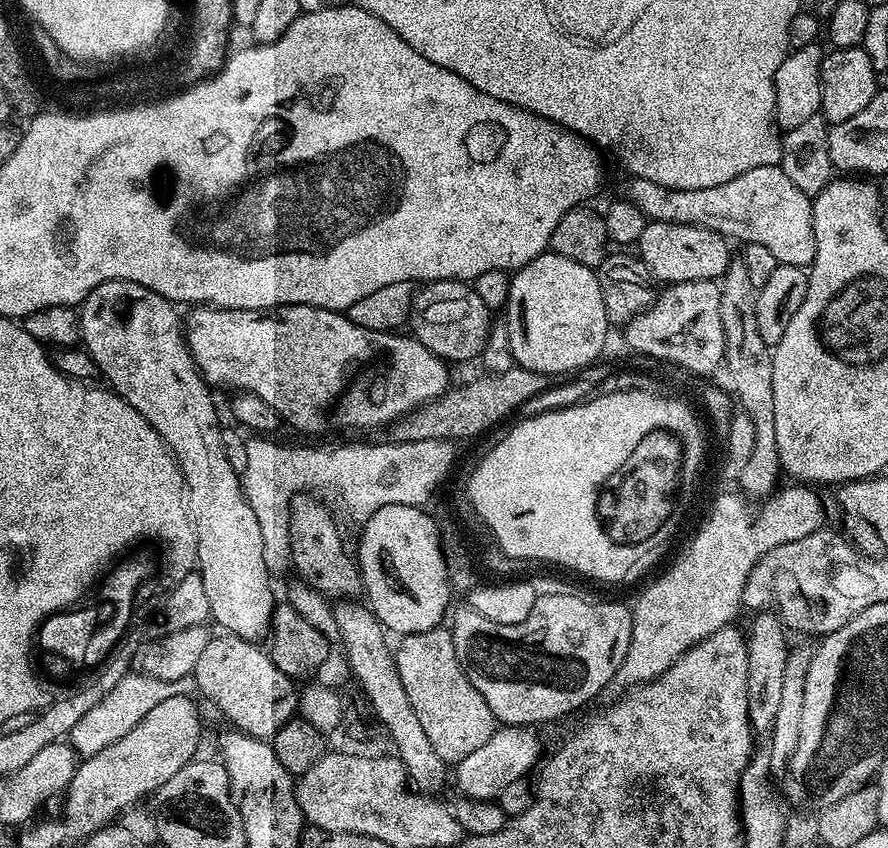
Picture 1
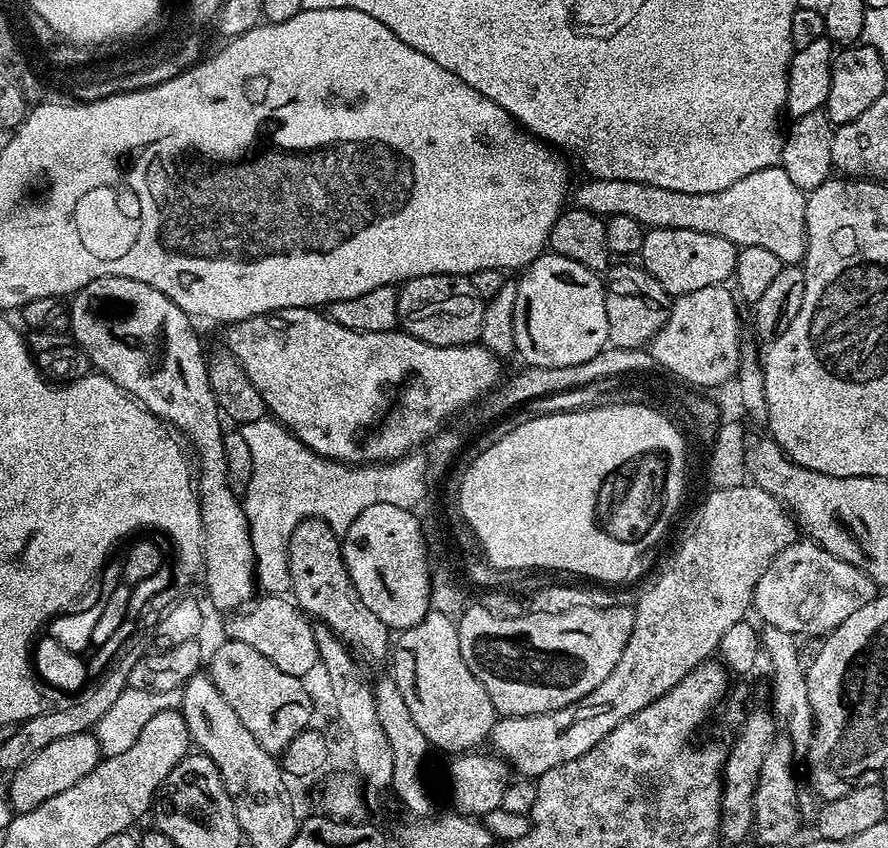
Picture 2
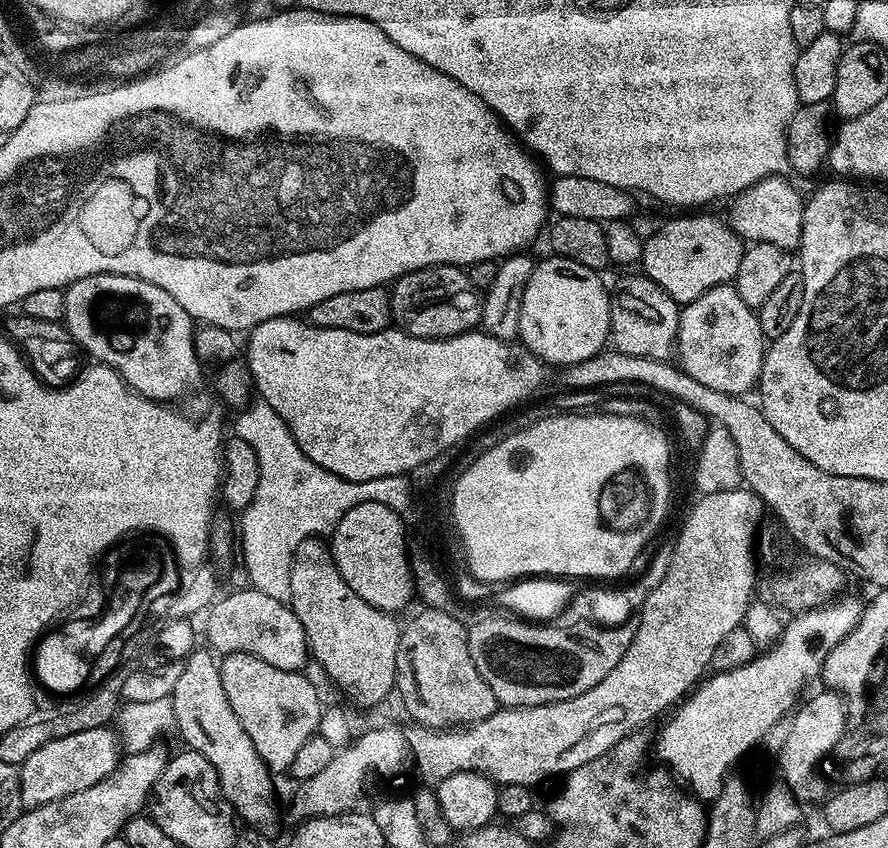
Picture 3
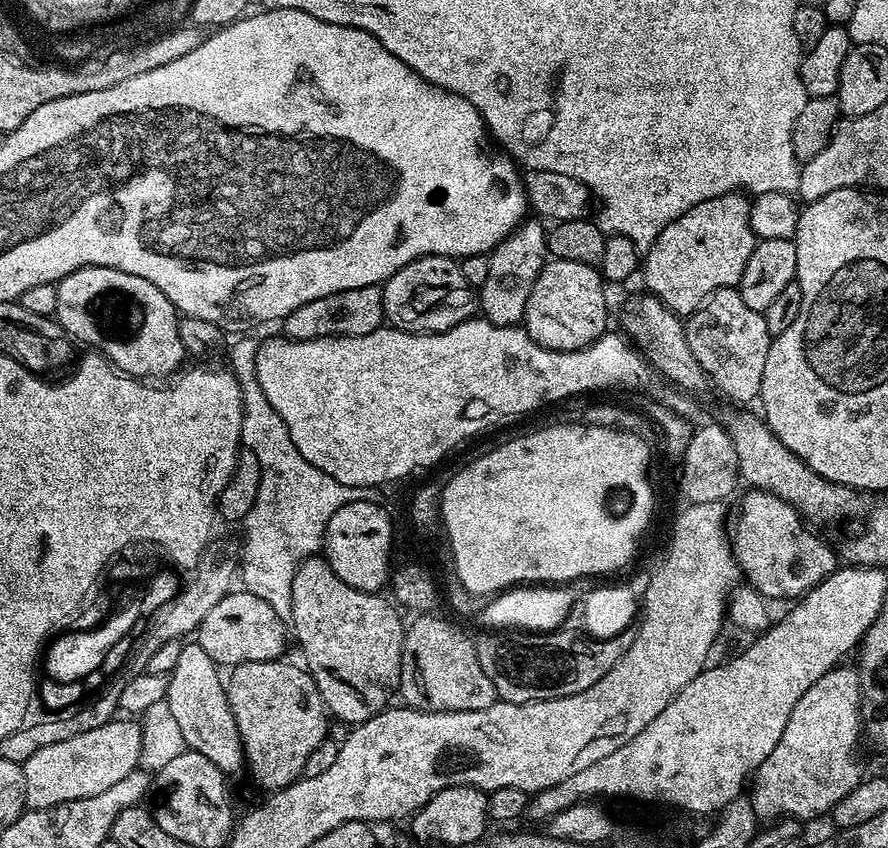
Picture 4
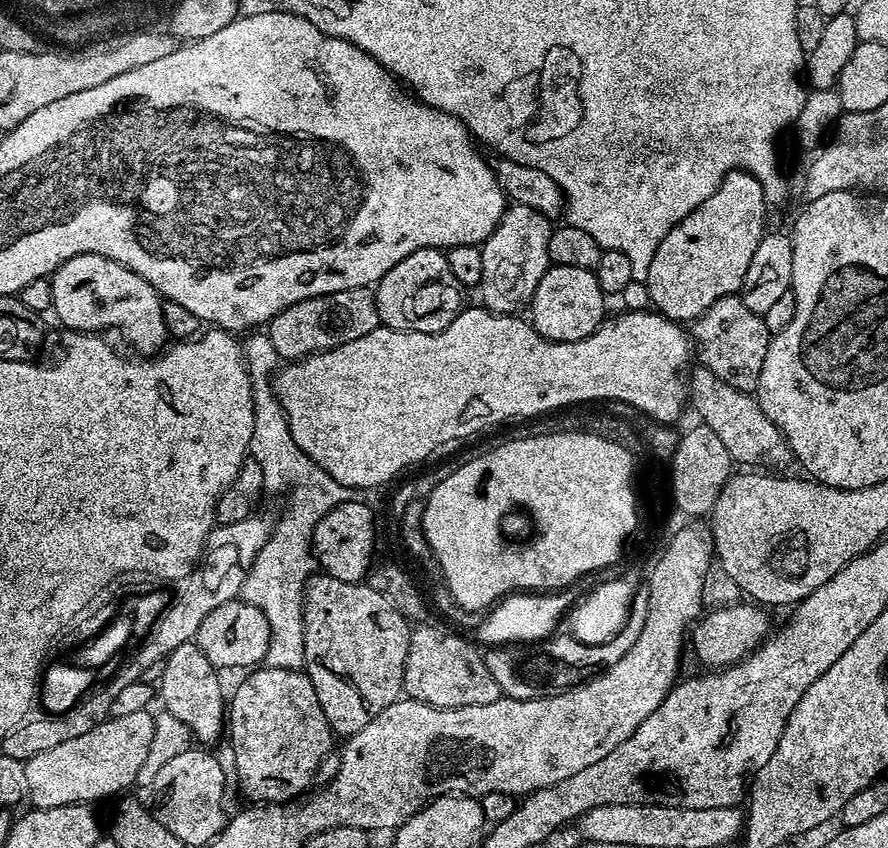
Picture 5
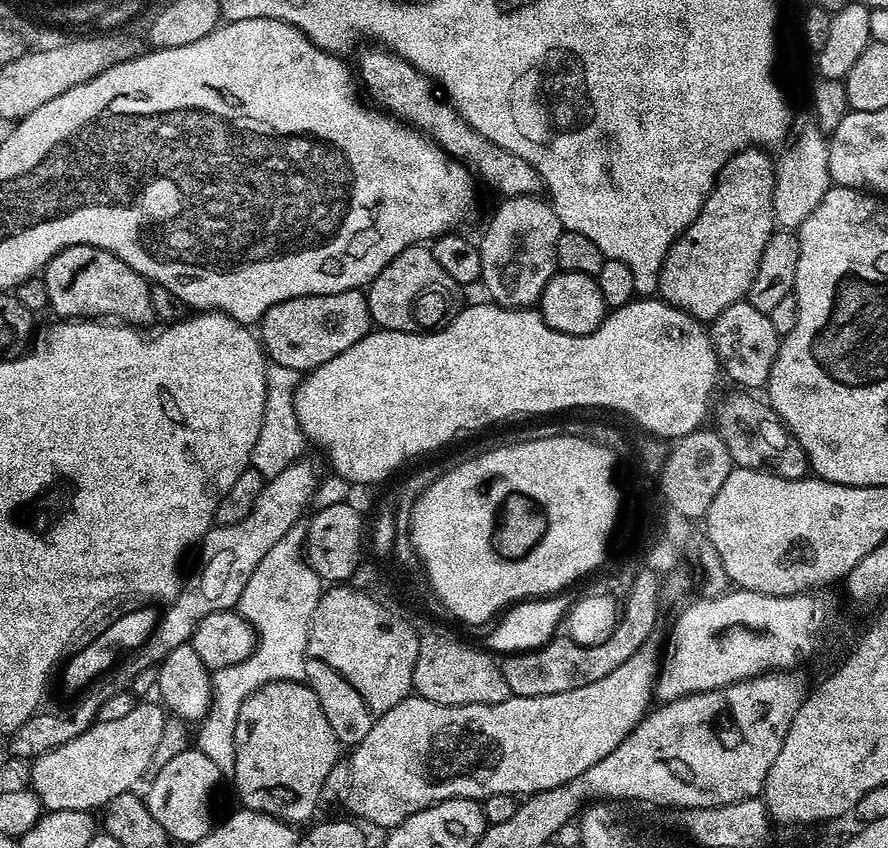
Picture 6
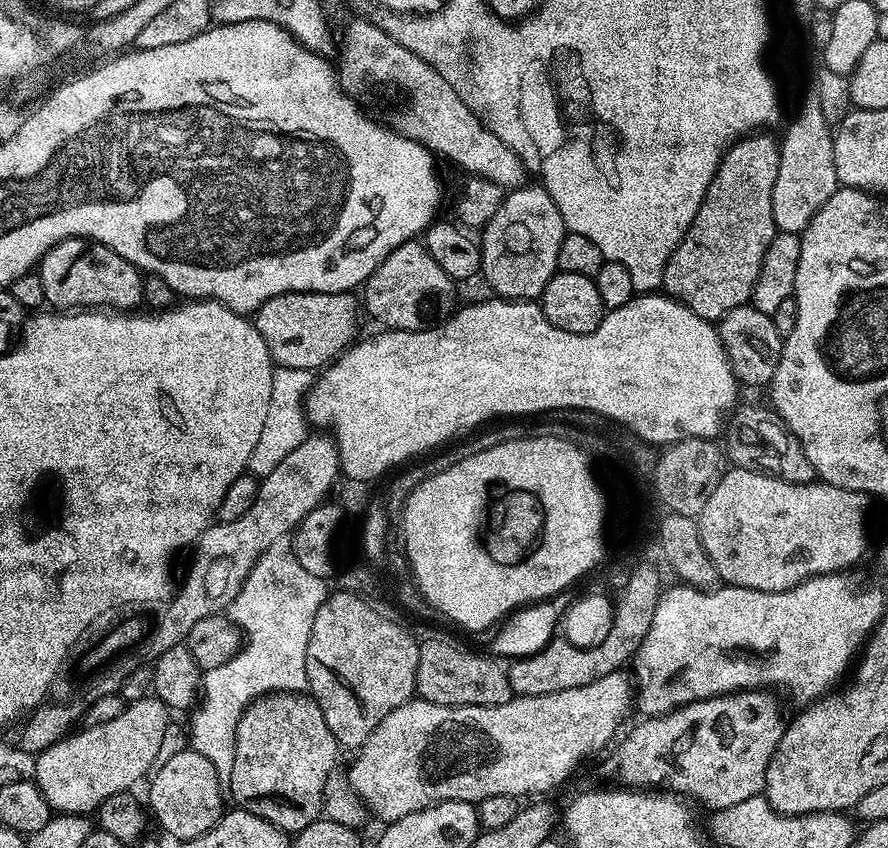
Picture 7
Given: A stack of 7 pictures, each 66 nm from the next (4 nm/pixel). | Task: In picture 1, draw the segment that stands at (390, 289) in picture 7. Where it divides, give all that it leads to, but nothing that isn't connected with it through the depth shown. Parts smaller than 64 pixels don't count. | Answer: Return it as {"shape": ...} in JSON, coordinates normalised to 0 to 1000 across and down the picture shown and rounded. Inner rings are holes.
{"shape":[[[488,330],[479,334],[464,353],[462,392],[470,403],[480,408],[480,413],[484,413],[501,427],[535,426],[547,408],[550,390],[556,381],[554,373],[555,369],[547,361],[547,356],[538,351],[530,334],[516,330]]]}

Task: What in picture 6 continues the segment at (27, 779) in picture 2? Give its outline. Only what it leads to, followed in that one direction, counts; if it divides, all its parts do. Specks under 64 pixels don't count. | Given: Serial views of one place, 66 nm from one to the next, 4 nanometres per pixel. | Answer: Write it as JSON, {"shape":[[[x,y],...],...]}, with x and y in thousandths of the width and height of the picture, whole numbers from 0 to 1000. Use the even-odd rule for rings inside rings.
{"shape":[[[167,828],[150,829],[146,842],[137,847],[115,851],[109,848],[96,863],[88,866],[88,870],[79,870],[79,875],[70,875],[61,884],[42,892],[34,901],[34,928],[44,941],[46,949],[53,956],[88,955],[102,959],[104,953],[116,954],[124,946],[124,941],[139,934],[150,933],[153,923],[168,914],[171,906],[173,884],[178,884],[178,875],[182,875],[182,861],[187,848],[187,840],[179,829],[162,830]]]}

